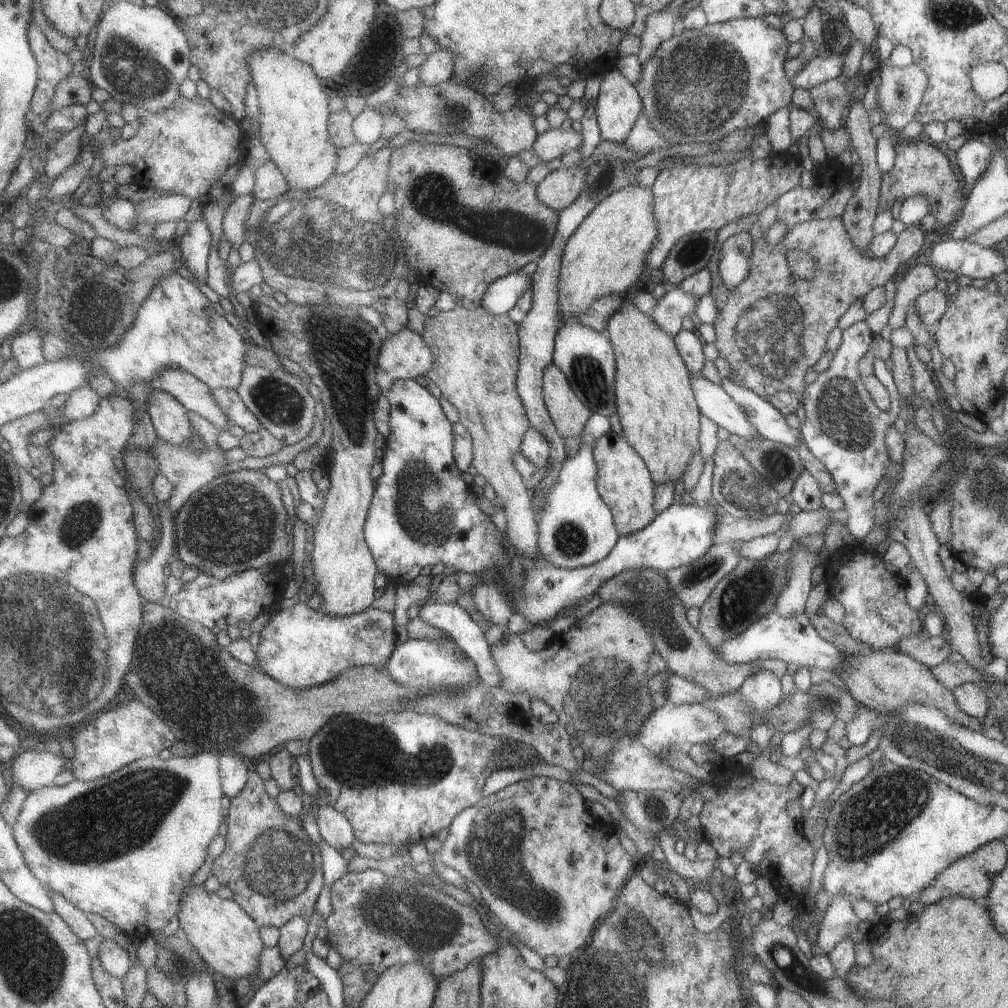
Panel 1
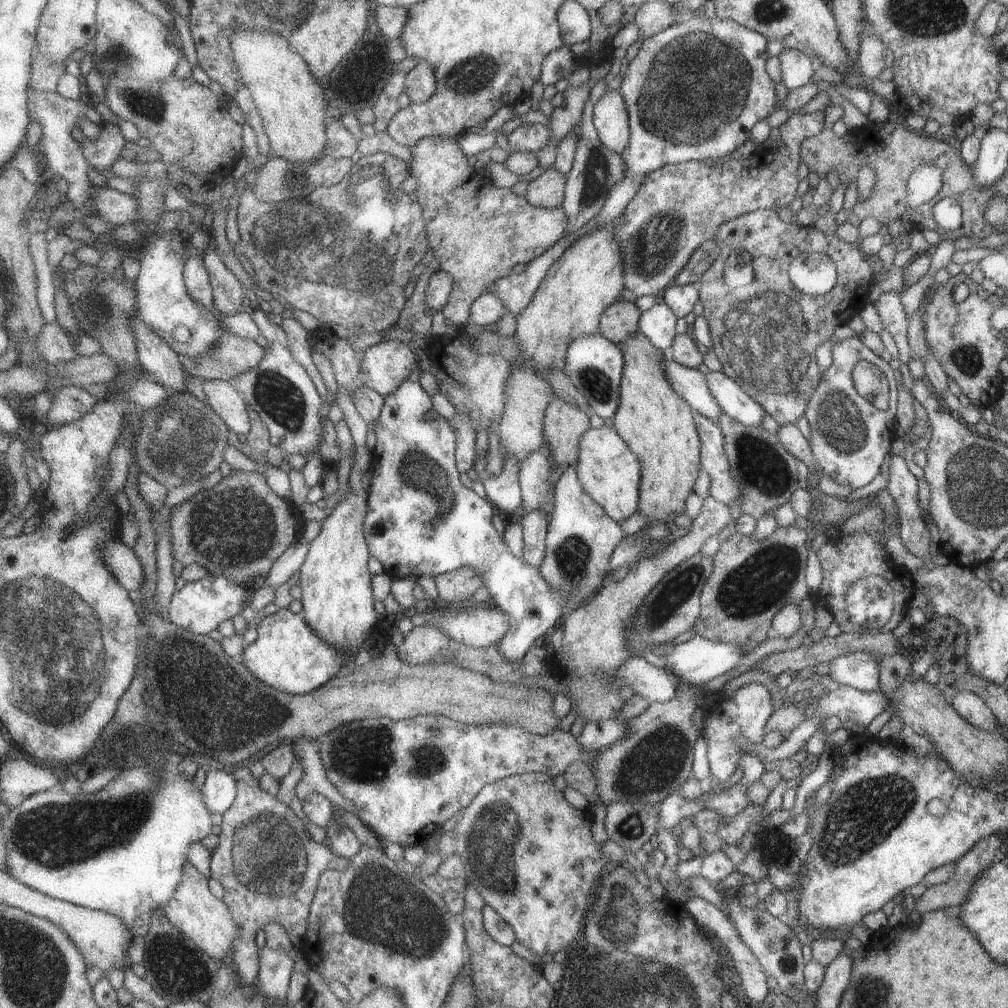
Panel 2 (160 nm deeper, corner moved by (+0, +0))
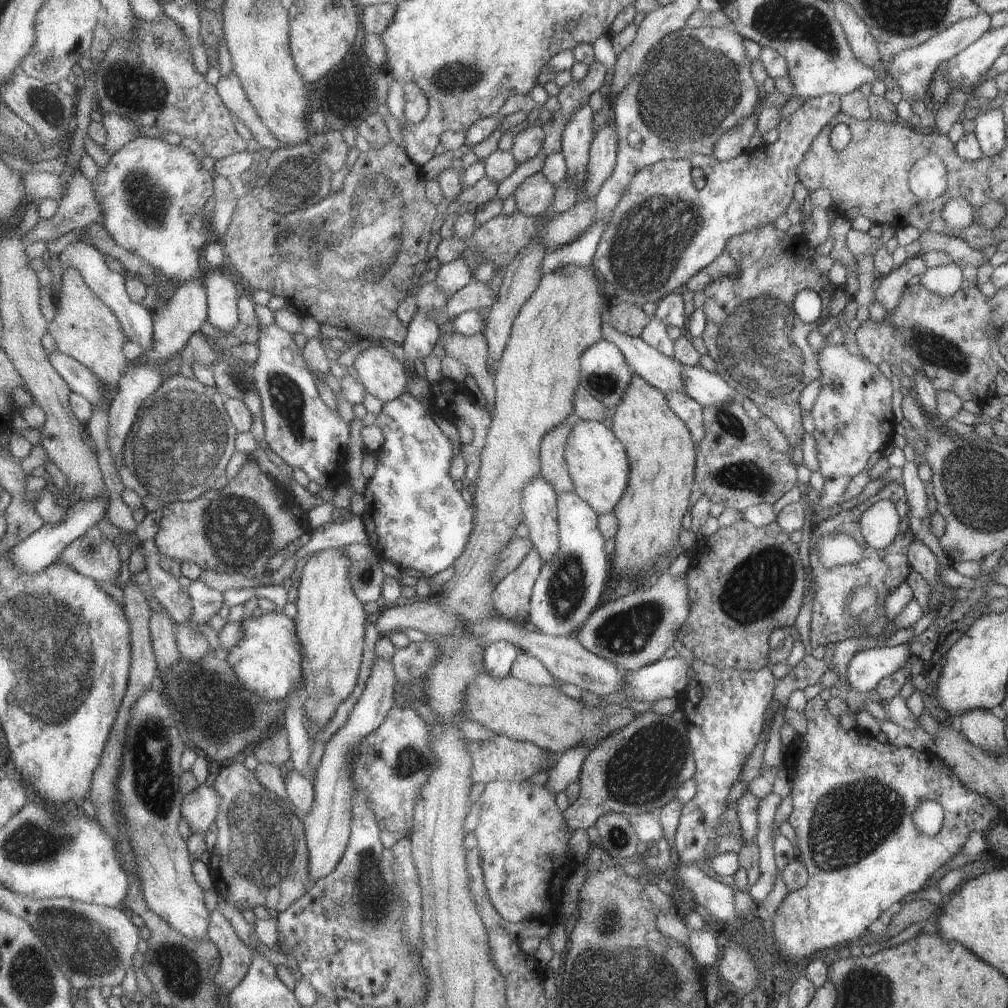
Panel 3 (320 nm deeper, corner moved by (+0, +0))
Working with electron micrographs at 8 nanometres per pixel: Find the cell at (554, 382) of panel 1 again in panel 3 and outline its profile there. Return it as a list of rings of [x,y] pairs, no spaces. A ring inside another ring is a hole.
[[[569,420],[561,422],[541,436],[539,456],[541,478],[553,486],[556,494],[569,492],[574,488],[564,458],[567,436],[569,430],[573,428],[573,423]]]

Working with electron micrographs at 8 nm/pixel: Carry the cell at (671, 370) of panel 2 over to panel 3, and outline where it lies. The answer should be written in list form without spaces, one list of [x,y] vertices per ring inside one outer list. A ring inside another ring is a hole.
[[[607,309],[604,310],[601,319],[601,339],[615,344],[632,372],[639,374],[647,384],[657,388],[659,392],[685,394],[681,364],[674,358],[663,356],[661,352],[645,344],[640,337],[629,337],[615,332],[609,326]]]

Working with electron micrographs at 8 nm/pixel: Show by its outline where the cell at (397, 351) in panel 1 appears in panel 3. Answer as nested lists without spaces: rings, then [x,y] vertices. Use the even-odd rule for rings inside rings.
[[[379,346],[359,352],[352,368],[365,391],[382,404],[402,394],[409,383],[403,362]]]

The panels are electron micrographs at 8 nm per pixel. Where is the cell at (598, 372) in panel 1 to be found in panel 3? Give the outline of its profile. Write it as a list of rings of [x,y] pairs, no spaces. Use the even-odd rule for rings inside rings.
[[[599,340],[581,352],[579,363],[580,388],[605,408],[616,408],[634,374],[617,346]]]

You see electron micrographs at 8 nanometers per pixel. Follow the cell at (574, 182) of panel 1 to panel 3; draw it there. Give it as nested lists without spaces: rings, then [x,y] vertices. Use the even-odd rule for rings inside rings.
[[[537,172],[525,178],[512,193],[515,209],[524,216],[540,216],[547,212],[547,206],[553,200],[553,192],[555,188],[551,182],[547,182],[543,174]]]

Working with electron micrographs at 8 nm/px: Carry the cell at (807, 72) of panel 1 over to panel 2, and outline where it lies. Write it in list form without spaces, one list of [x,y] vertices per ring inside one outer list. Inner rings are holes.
[[[784,48],[776,56],[779,60],[780,81],[788,91],[805,85],[815,71],[801,51]]]

